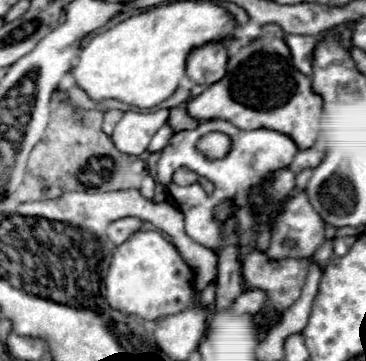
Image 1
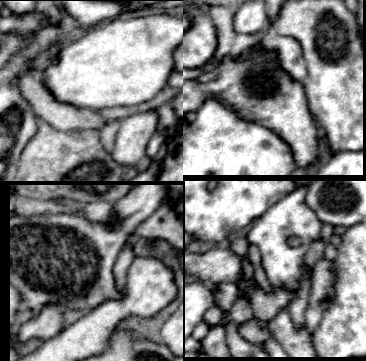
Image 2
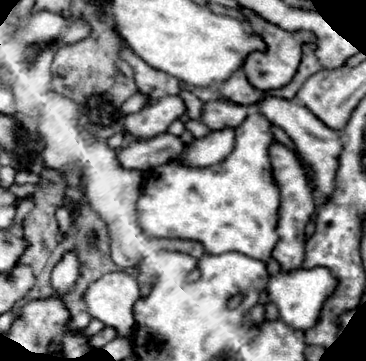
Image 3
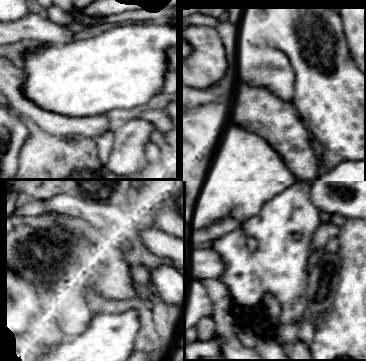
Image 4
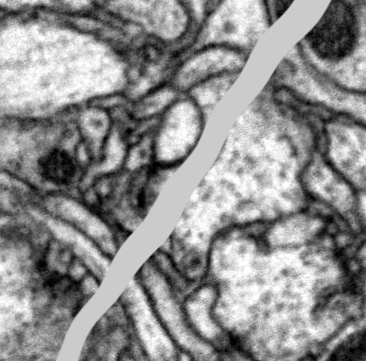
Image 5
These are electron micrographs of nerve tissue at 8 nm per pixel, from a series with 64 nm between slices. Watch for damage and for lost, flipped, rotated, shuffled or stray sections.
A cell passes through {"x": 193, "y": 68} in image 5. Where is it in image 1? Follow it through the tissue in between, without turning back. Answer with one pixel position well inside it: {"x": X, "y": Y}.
{"x": 302, "y": 47}

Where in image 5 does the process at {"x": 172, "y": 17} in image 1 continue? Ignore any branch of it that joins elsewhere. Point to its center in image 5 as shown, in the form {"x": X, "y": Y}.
{"x": 31, "y": 64}

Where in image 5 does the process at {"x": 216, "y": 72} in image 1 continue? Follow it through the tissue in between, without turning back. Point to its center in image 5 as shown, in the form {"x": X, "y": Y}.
{"x": 159, "y": 11}

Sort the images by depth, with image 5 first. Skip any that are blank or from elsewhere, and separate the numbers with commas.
5, 3, 4, 2, 1

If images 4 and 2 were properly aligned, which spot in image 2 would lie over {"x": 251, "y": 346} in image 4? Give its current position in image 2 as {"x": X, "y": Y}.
{"x": 255, "y": 346}

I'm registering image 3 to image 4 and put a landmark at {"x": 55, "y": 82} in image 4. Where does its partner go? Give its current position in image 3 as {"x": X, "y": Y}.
{"x": 153, "y": 19}

